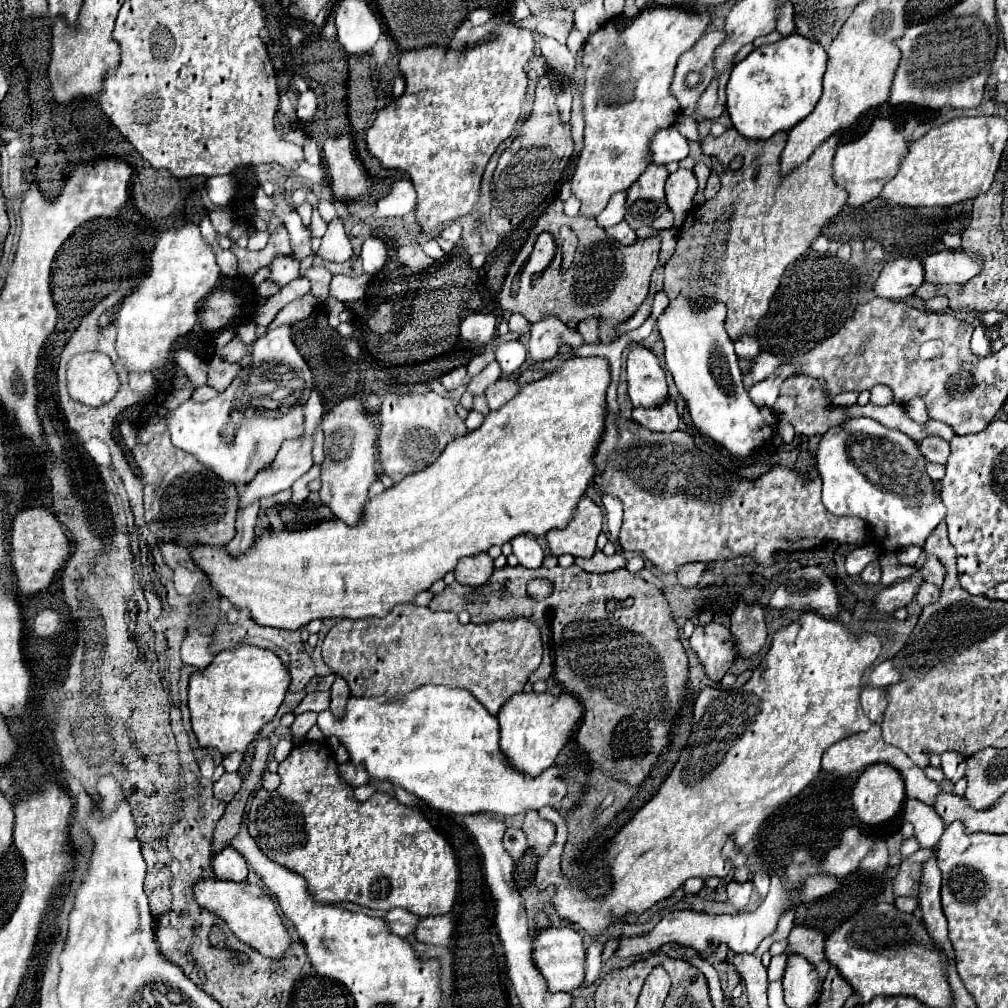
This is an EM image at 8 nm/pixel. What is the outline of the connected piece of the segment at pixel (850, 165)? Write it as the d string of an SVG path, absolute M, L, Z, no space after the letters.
M876 118L870 130L862 138L838 146L836 158L834 158L834 174L836 174L834 178L842 188L850 190L848 192L850 208L860 208L866 202L878 198L886 180L890 180L890 176L898 172L900 162L906 158L908 142L910 142L910 136L906 134L904 128L898 128L896 120Z

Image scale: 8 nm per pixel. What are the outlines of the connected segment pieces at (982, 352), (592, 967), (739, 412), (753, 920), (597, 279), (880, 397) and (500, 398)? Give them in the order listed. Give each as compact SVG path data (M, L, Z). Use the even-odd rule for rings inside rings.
M976 328L970 340L970 348L976 356L988 356L990 354L990 340L984 334L984 328Z
M590 944L586 952L586 964L584 964L584 982L582 986L590 986L600 976L600 952L602 944Z
M680 294L658 316L658 332L666 348L666 368L690 408L694 426L720 442L730 454L742 458L772 436L778 420L770 408L758 408L742 386L738 356L734 354L734 342L724 328L724 320L726 306L722 302L714 300L702 308L696 298Z
M778 874L772 876L772 884L770 884L770 892L764 898L764 902L758 906L756 912L738 912L738 914L724 914L724 916L708 916L708 914L698 914L692 910L680 910L680 912L668 912L656 926L654 930L650 930L648 934L642 936L620 936L618 940L618 948L614 952L614 956L618 958L630 958L630 956L642 956L642 954L650 954L660 950L664 944L688 944L698 952L704 952L708 946L718 946L718 944L728 944L728 948L736 954L742 952L756 952L758 944L774 932L776 922L780 918L780 914L794 904L802 904L802 902L810 902L816 900L820 896L826 896L830 892L834 892L836 888L840 888L842 878L834 878L834 876L826 876L826 874L818 874L812 876L810 880L806 880L804 888L796 890L796 892L788 892L782 884L782 878Z
M556 200L552 202L546 212L536 220L534 234L536 232L552 232L558 236L560 226L570 226L578 238L578 250L574 256L574 264L570 266L568 272L560 270L560 254L556 252L556 258L550 262L550 266L542 272L542 276L534 278L530 286L520 286L516 294L510 298L502 300L504 310L518 312L522 314L528 322L538 322L540 316L554 314L562 322L580 322L586 318L598 318L600 320L600 332L602 332L602 342L612 342L614 340L614 324L626 322L638 306L646 300L648 286L650 286L650 276L652 270L658 264L658 254L660 254L660 238L652 236L646 240L636 240L630 246L624 246L610 238L604 228L596 224L594 218L588 216L576 216L568 218L562 212L562 202Z
M874 386L872 390L872 398L870 398L870 402L872 404L878 404L878 406L886 406L886 404L890 404L892 402L892 390L890 388L886 388L886 386Z
M496 380L492 386L486 388L484 396L486 396L486 404L490 410L496 410L500 406L504 406L510 398L512 398L512 384L518 384L516 380Z

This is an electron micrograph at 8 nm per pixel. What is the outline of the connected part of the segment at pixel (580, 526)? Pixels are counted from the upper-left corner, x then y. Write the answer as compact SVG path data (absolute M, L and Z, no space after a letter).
M582 496L576 514L564 530L550 530L546 534L550 552L554 556L572 554L590 558L596 552L596 538L602 532L602 508L596 506L588 496Z

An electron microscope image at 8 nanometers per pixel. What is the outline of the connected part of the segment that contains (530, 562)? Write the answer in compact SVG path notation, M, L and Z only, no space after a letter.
M518 536L510 544L512 544L512 550L514 550L514 556L518 558L518 562L522 566L526 566L526 568L542 566L544 552L542 552L540 544L532 536Z

